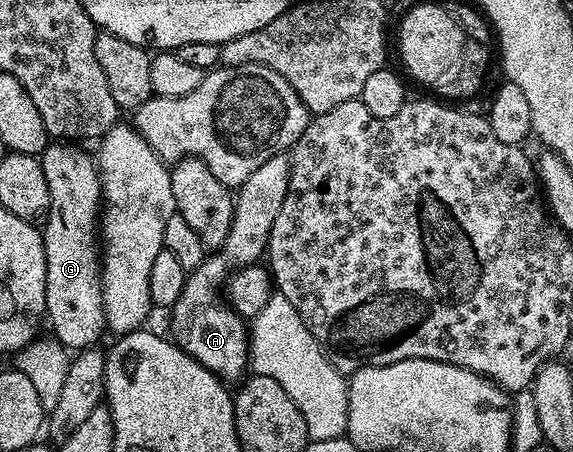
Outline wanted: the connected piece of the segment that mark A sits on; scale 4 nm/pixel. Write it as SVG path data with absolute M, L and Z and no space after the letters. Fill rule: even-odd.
M275 154L262 168L250 172L250 176L234 194L236 207L230 224L230 232L219 250L209 253L198 269L189 273L182 288L182 296L170 307L172 331L170 337L181 346L198 364L225 383L239 383L249 369L249 327L227 301L222 300L222 291L230 275L242 266L261 261L268 248L270 228L274 228L274 216L282 208L286 188L290 184L290 164L284 154ZM221 298L221 302L220 302Z

